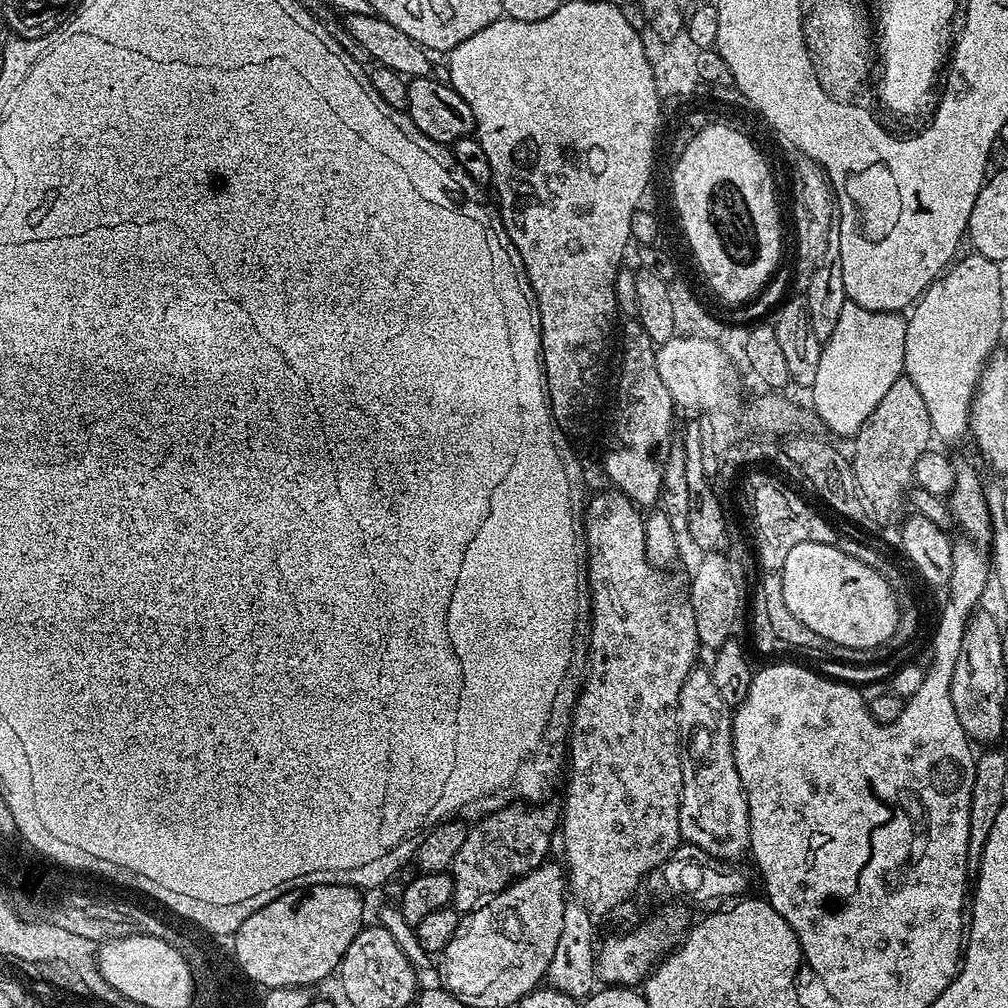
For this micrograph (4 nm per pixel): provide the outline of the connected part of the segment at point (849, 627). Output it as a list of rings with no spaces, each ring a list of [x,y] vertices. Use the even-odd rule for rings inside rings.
[[[798,542],[778,573],[778,591],[785,606],[814,634],[832,644],[871,644],[884,646],[899,622],[896,595],[886,579],[876,580],[868,567],[849,554],[822,542]]]

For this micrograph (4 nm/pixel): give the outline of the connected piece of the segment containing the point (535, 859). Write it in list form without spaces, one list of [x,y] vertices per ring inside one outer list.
[[[516,802],[511,806],[500,806],[489,816],[484,816],[475,825],[469,827],[466,834],[466,842],[454,854],[454,862],[450,869],[452,878],[452,903],[451,907],[463,914],[472,912],[483,901],[494,897],[503,888],[514,883],[520,876],[525,876],[530,870],[534,870],[540,864],[549,859],[548,851],[552,848],[552,835],[558,832],[558,808],[552,802],[544,802],[539,806],[525,806]]]

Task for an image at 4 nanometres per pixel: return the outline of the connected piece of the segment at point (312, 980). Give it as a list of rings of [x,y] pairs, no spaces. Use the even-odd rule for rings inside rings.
[[[307,884],[304,888],[295,888],[286,894],[282,894],[278,898],[274,898],[274,902],[270,902],[266,906],[262,906],[262,910],[254,910],[254,914],[250,914],[250,918],[246,918],[246,922],[242,922],[242,926],[238,926],[238,930],[231,937],[232,952],[236,955],[236,964],[253,980],[256,984],[261,984],[261,989],[269,988],[302,988],[305,986],[316,986],[319,980],[324,980],[328,975],[335,973],[340,967],[340,960],[346,954],[346,950],[350,946],[350,942],[354,942],[356,935],[360,933],[361,928],[365,927],[364,920],[364,900],[361,889],[351,888],[345,884]]]

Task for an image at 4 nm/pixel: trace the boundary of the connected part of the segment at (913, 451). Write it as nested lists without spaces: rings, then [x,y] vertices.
[[[903,376],[894,382],[893,386],[887,390],[885,397],[878,402],[870,417],[866,418],[866,422],[859,427],[858,434],[853,437],[854,456],[851,455],[850,461],[854,470],[856,482],[859,489],[867,492],[870,499],[875,501],[876,508],[882,512],[880,516],[888,516],[898,508],[898,500],[900,500],[900,492],[909,490],[915,476],[913,474],[914,466],[917,465],[918,458],[924,452],[929,451],[930,438],[933,439],[932,424],[926,404],[918,392],[918,388],[914,386],[911,380]]]

